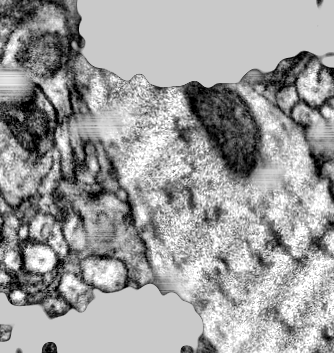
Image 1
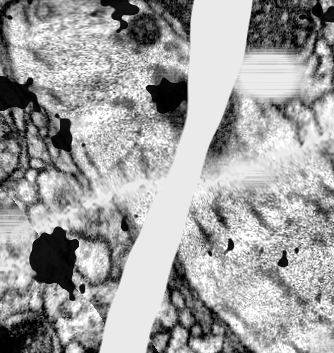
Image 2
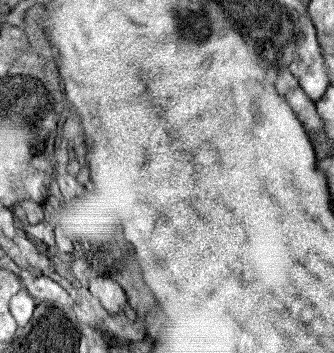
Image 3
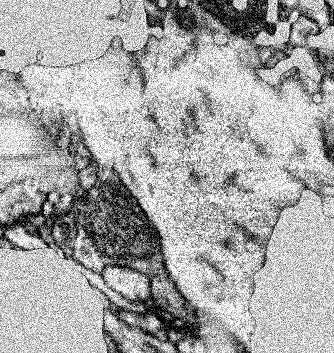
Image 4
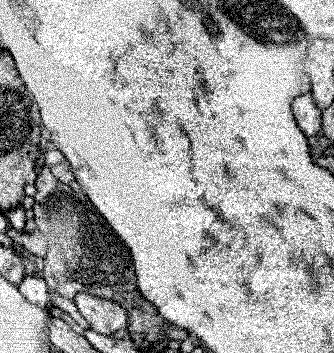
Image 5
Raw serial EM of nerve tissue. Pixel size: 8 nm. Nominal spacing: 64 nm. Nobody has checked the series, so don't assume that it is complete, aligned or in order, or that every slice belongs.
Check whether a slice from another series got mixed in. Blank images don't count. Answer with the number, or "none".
none

